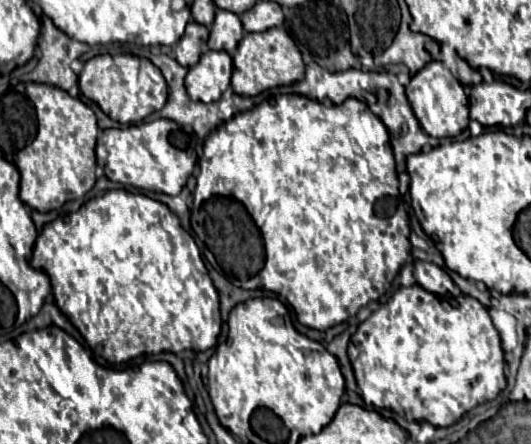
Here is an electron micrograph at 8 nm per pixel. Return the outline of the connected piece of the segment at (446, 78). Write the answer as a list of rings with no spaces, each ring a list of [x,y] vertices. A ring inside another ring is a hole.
[[[439,61],[427,63],[407,85],[407,99],[421,127],[433,137],[457,137],[470,122],[469,99],[463,85]]]

